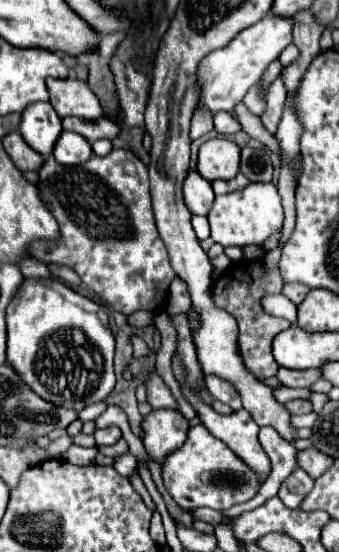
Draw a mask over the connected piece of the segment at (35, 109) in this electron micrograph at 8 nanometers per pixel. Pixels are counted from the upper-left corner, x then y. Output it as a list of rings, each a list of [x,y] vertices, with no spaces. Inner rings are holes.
[[[49,102],[29,104],[23,112],[19,132],[35,152],[49,156],[61,136],[61,118]]]

